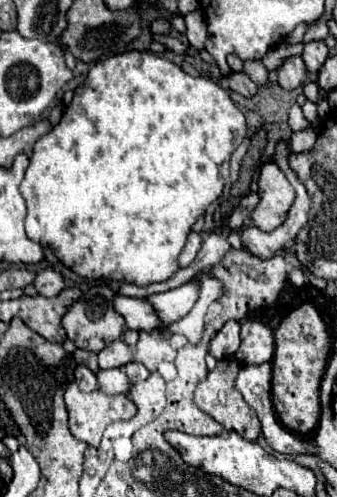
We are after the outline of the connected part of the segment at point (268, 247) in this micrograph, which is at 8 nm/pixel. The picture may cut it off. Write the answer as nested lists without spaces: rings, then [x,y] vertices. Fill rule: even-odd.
[[[279,143],[277,145],[277,153],[275,153],[275,163],[285,171],[287,179],[291,181],[291,185],[295,187],[295,203],[291,205],[289,209],[289,215],[285,219],[285,223],[281,227],[277,227],[275,231],[261,231],[257,229],[255,225],[249,225],[245,223],[241,229],[239,229],[239,237],[243,241],[243,247],[259,257],[259,259],[271,259],[275,257],[279,251],[287,249],[293,245],[297,233],[301,227],[307,225],[307,215],[309,215],[309,205],[311,205],[311,199],[303,187],[303,183],[297,179],[297,175],[289,169],[287,165],[287,155],[289,155],[289,145],[285,143]]]

